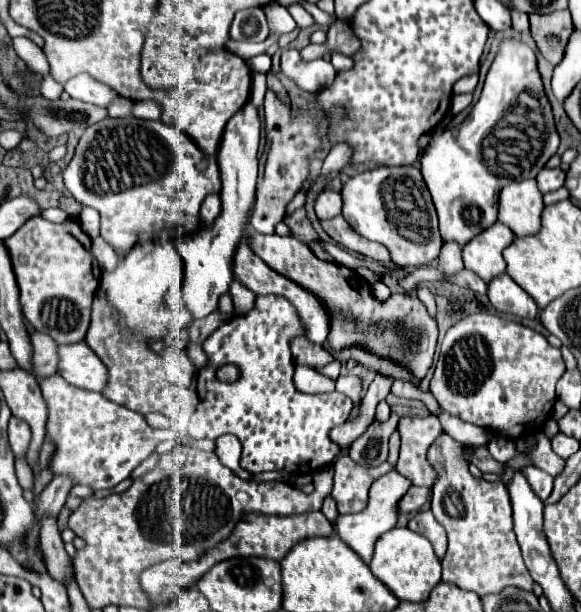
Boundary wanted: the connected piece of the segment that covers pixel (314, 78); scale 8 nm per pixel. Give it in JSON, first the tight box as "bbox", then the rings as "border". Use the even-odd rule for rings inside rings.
{"bbox":[281,49,337,93],"border":[[[289,49],[281,55],[281,73],[289,77],[301,91],[319,93],[333,85],[337,71],[331,62],[321,58],[315,61],[303,61],[295,49]]]}

